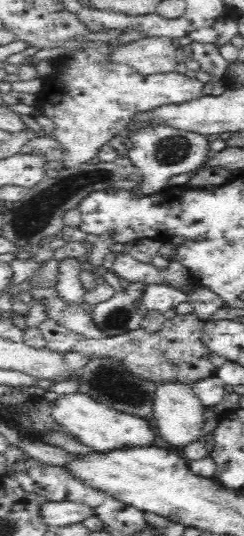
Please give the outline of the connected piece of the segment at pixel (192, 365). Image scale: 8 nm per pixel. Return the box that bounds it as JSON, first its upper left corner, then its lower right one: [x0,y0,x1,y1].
[38,314,215,385]

